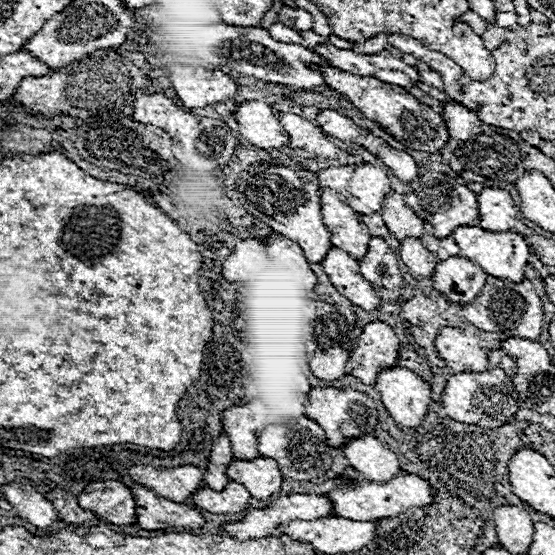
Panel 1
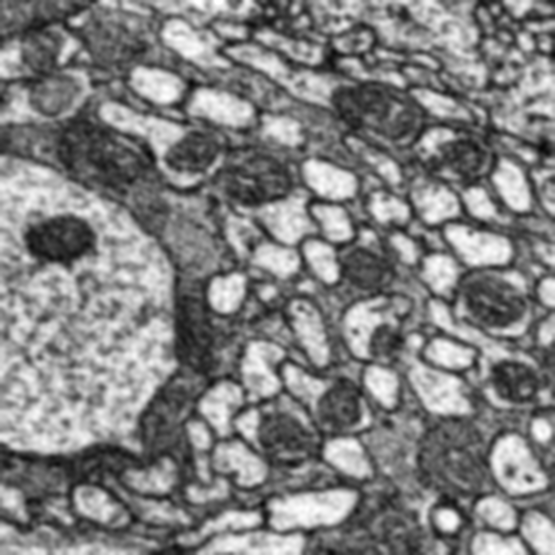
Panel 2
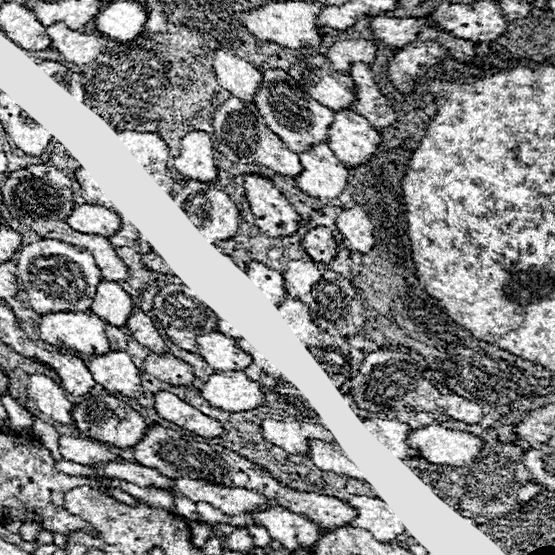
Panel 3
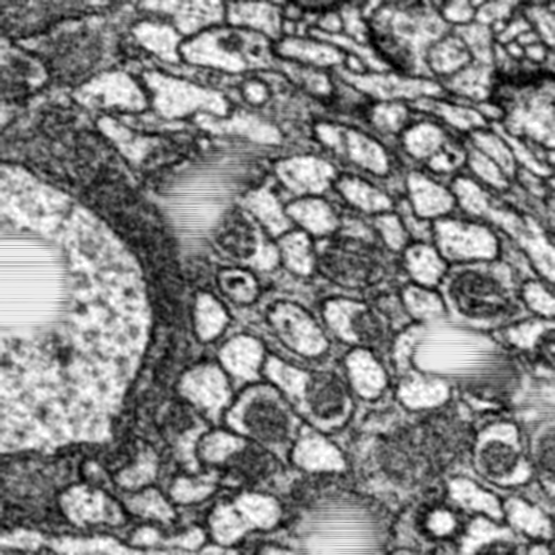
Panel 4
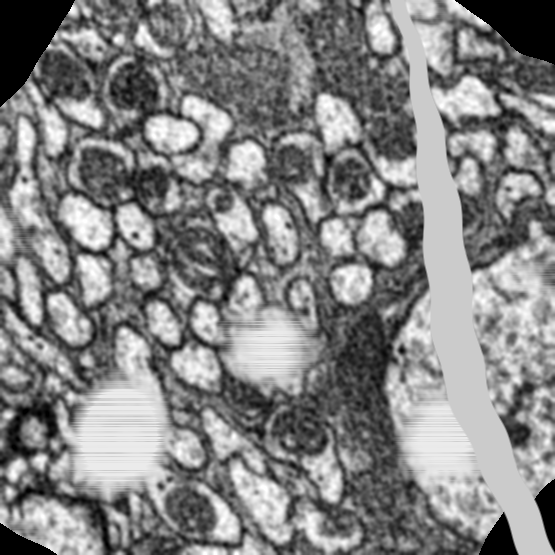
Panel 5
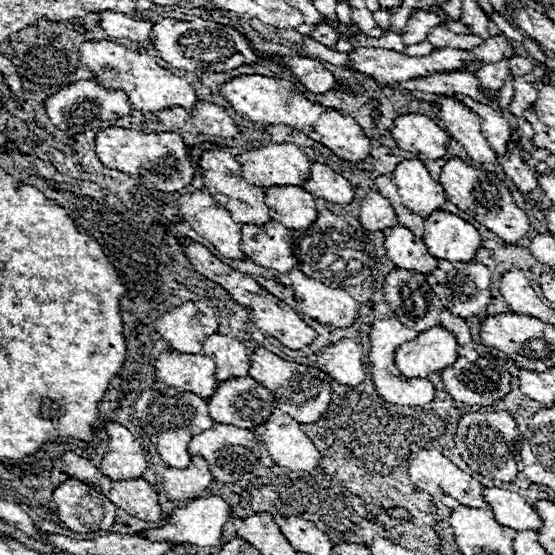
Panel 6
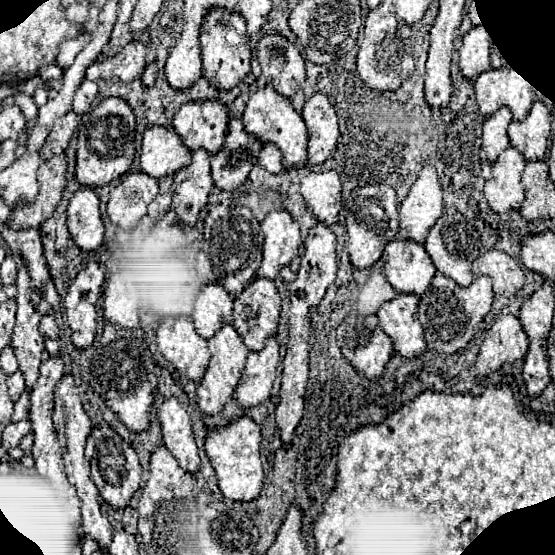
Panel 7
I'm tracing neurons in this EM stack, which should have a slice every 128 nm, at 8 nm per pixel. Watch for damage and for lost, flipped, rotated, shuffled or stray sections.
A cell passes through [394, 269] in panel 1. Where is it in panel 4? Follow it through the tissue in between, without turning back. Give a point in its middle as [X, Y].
[351, 257]

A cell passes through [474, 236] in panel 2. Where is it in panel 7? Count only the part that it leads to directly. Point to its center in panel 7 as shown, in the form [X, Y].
[164, 152]

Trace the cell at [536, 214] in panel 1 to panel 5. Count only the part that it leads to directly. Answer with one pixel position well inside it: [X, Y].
[30, 303]

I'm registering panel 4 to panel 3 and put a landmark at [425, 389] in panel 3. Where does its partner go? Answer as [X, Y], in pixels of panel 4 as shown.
[148, 148]

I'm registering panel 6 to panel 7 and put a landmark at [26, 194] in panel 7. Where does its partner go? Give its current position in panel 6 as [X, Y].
[466, 91]

